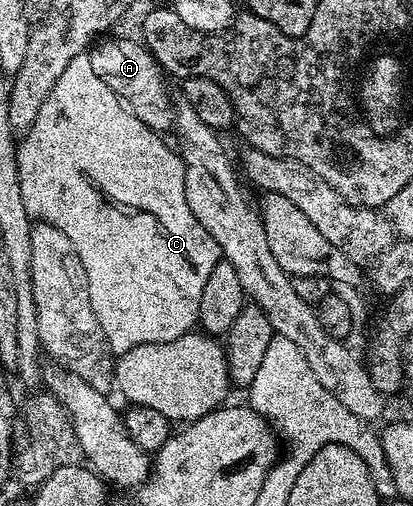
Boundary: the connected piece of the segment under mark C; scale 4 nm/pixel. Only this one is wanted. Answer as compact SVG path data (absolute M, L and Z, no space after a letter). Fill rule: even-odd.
M80 54L71 61L68 69L60 73L56 85L52 85L52 93L48 93L48 101L40 109L36 121L30 130L21 136L17 144L18 173L20 193L23 194L27 213L35 220L50 223L62 230L72 245L78 251L87 271L88 293L91 294L92 313L96 313L96 321L100 321L100 329L104 329L104 337L108 341L115 356L124 354L128 349L136 349L136 345L149 343L167 343L176 341L182 335L189 335L195 330L200 309L200 293L204 293L204 285L208 285L208 273L216 269L220 262L220 252L212 234L204 229L200 221L193 216L185 197L186 163L173 146L165 143L163 136L153 131L140 117L131 113L130 108L118 98L117 93L98 76L96 69L92 69L92 61Z

